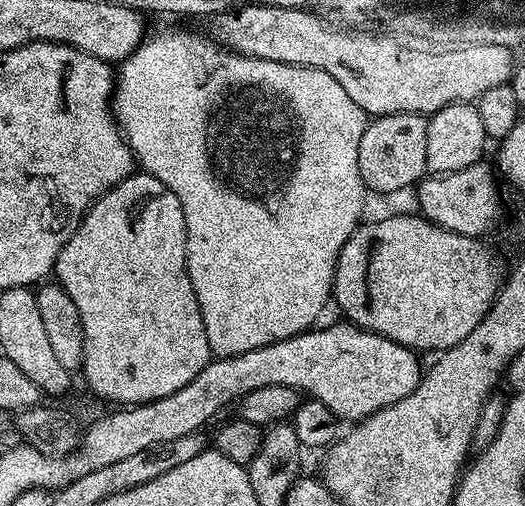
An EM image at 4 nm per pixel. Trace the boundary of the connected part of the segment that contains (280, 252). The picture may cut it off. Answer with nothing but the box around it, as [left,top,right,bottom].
[113,27,369,356]

